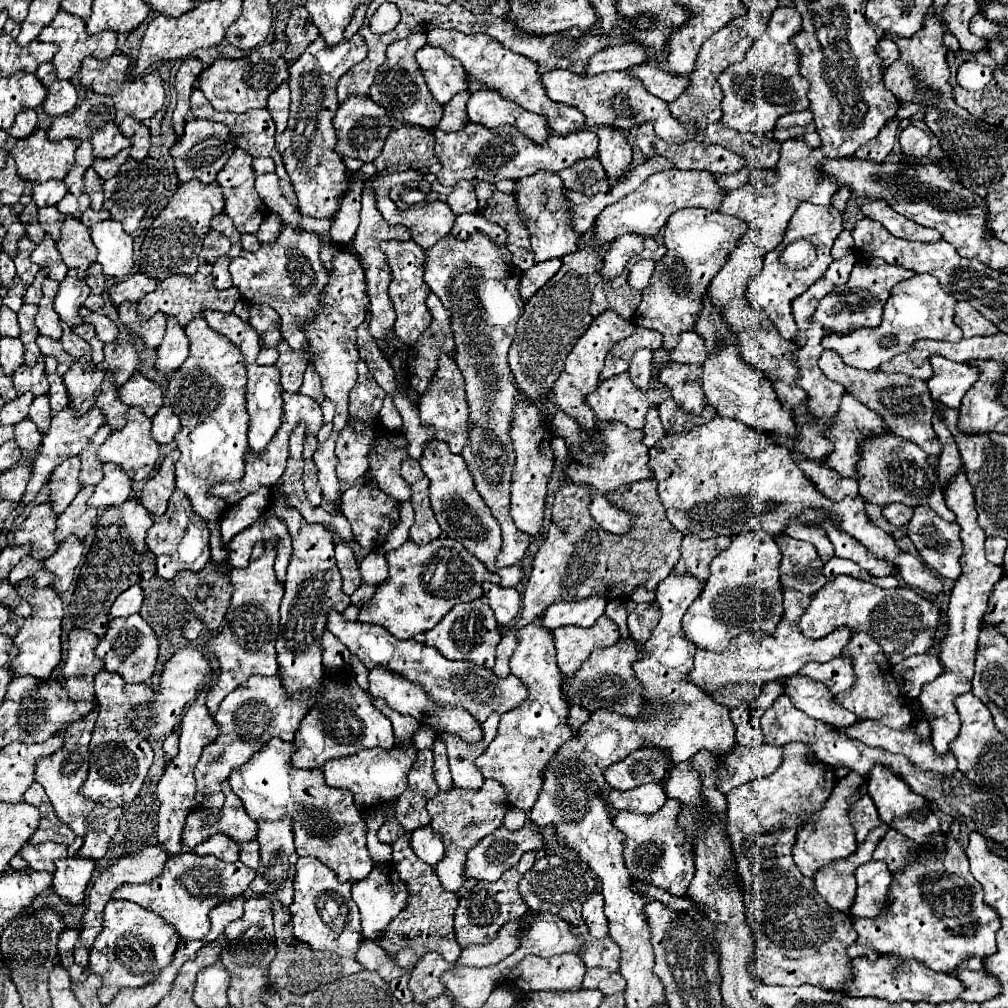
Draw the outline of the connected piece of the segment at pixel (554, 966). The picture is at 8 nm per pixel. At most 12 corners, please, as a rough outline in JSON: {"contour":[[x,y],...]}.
{"contour":[[573,954],[527,956],[511,970],[523,992],[577,990],[587,968]]}

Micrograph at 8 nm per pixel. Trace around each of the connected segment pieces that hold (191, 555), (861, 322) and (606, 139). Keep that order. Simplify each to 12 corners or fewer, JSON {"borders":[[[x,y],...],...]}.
{"borders":[[[177,488],[147,546],[157,574],[203,570],[207,522]],[[881,258],[855,264],[821,298],[825,330],[877,326],[891,288],[915,272]],[[601,126],[599,160],[619,180],[631,164],[625,134]]]}

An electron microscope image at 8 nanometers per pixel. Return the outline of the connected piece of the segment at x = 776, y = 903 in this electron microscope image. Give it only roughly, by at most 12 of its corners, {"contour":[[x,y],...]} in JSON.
{"contour":[[801,742],[731,790],[761,982],[837,990],[853,920],[791,856],[835,772]]}

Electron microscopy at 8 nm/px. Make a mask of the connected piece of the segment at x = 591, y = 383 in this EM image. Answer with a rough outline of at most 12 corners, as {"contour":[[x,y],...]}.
{"contour":[[605,310],[565,360],[549,396],[581,428],[595,426],[585,396],[607,352],[635,332]]}

